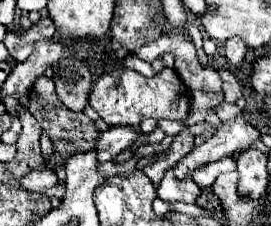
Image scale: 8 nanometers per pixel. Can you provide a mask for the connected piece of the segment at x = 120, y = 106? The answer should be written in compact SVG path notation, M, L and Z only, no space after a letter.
M119 68L103 74L93 84L93 90L89 94L89 104L109 126L131 126L137 132L141 132L139 124L143 118L155 118L155 120L169 118L187 124L191 108L191 92L181 82L181 78L173 68L165 68L151 78L145 78L135 70Z

